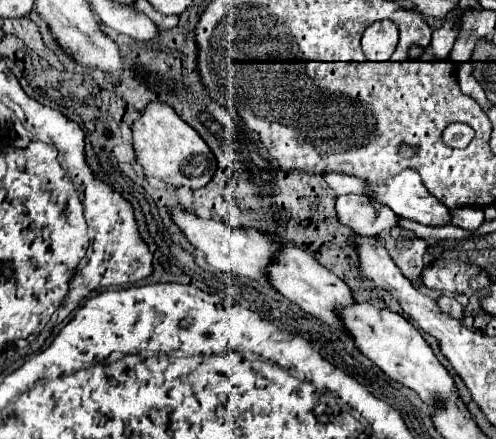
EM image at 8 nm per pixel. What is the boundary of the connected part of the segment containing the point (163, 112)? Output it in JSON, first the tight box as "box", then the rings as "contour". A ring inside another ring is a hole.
{"box":[132,102,218,190],"contour":[[[150,102],[140,120],[132,124],[132,132],[136,162],[142,166],[144,176],[148,178],[158,178],[172,186],[188,186],[192,190],[198,190],[206,186],[218,170],[218,160],[208,144],[168,104]]]}

